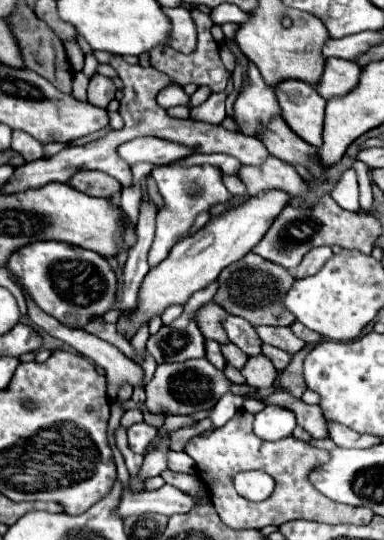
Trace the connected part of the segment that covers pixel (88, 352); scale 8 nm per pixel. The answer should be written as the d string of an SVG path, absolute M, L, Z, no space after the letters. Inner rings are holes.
M27 297L27 307L29 307L29 317L31 317L31 321L33 321L37 327L41 327L43 331L47 331L51 337L57 337L57 339L61 339L63 343L71 345L73 349L77 349L77 353L81 353L83 357L91 359L95 365L99 365L99 367L103 367L103 369L107 371L107 383L109 383L107 393L109 393L109 399L115 399L115 397L117 397L117 389L119 389L121 383L131 383L133 387L141 387L141 381L143 381L143 371L141 371L141 367L139 367L135 361L131 361L129 357L125 357L117 347L109 345L107 341L103 341L103 339L99 339L99 337L95 337L95 335L83 331L83 329L71 329L71 327L67 327L67 325L61 325L57 319L53 319L51 315L47 315L47 313L41 311L39 307L35 307L35 303L33 303L29 297Z

